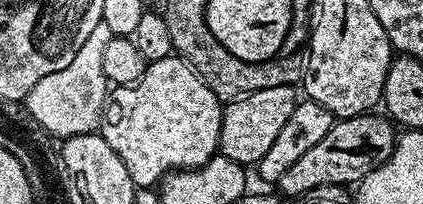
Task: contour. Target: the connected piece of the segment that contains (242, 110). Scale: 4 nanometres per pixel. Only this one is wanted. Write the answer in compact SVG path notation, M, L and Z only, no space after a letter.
M294 85L274 86L271 89L255 90L239 100L230 100L221 113L221 133L219 134L220 155L231 158L231 162L242 166L256 166L271 150L275 138L287 126L287 118L299 102L299 92Z

